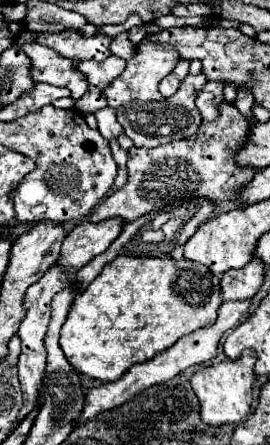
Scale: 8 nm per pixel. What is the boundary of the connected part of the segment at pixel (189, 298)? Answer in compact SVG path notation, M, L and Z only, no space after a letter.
M119 257L107 263L107 267L103 267L103 271L89 283L89 287L75 297L67 321L61 329L61 349L79 373L85 373L99 381L115 381L131 365L145 363L159 351L171 347L171 343L175 343L177 339L213 325L221 303L221 279L201 263L187 259L175 261L171 257Z

